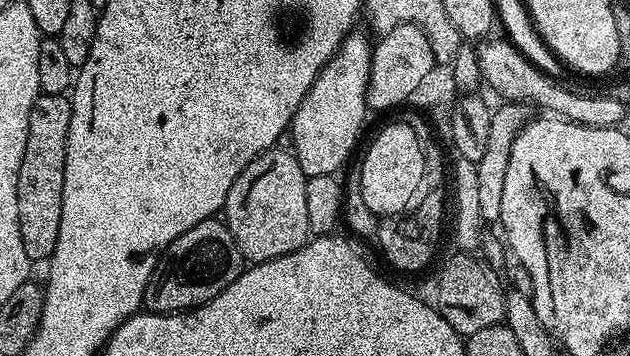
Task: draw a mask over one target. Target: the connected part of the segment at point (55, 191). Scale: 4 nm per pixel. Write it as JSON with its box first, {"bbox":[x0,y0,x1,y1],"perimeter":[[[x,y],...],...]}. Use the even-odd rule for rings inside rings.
{"bbox":[17,95,71,262],"perimeter":[[[39,95],[29,114],[29,138],[25,142],[25,158],[21,158],[21,170],[17,178],[17,210],[21,222],[21,242],[25,242],[25,254],[29,254],[33,262],[50,261],[57,246],[57,230],[61,230],[61,198],[65,186],[65,150],[70,121],[71,102],[66,95]]]}

